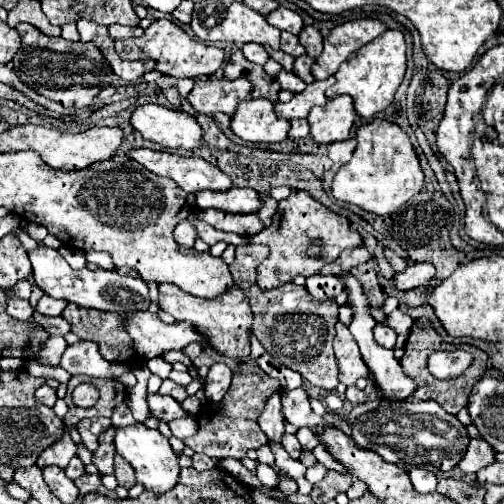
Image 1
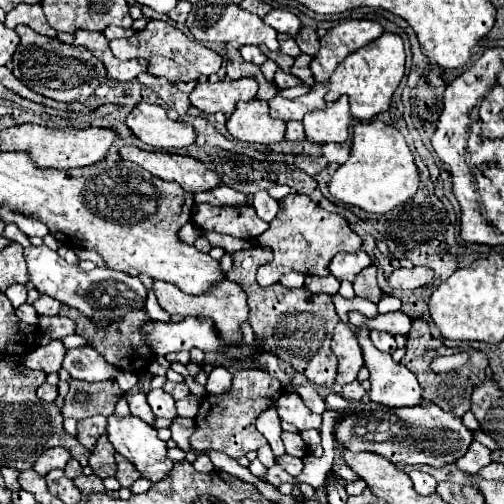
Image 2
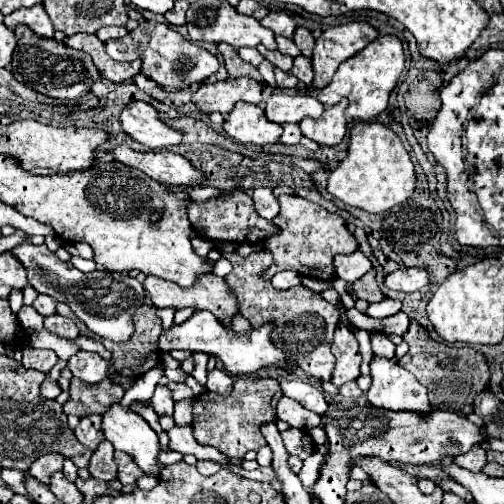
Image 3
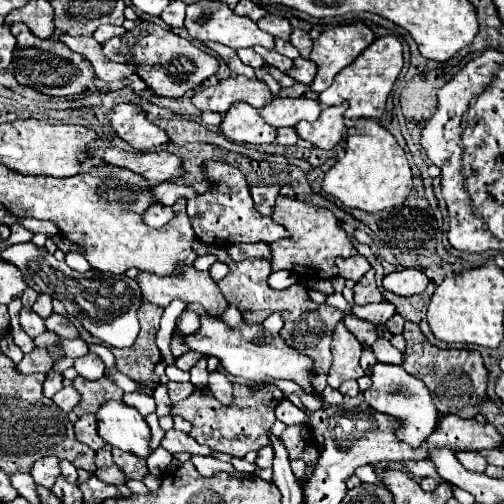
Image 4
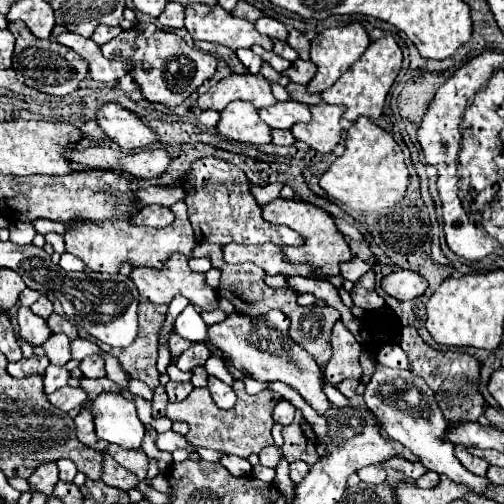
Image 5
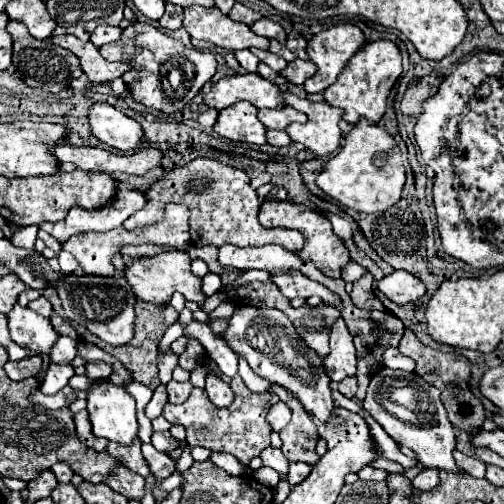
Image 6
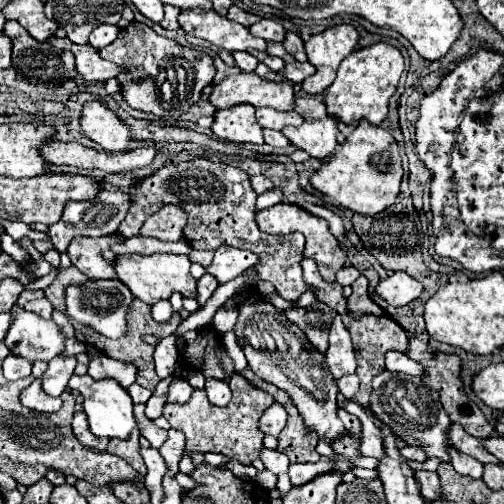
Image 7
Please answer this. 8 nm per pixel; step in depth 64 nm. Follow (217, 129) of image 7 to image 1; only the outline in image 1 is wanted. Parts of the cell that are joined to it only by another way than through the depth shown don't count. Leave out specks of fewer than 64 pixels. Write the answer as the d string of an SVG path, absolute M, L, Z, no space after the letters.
M264 98L240 102L230 126L244 142L282 142L290 130L290 122L276 116L274 102Z

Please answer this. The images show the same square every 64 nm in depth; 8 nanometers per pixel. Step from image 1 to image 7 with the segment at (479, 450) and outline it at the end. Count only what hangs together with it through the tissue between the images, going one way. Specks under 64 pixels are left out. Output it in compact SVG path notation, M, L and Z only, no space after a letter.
M452 448L450 456L452 456L452 466L458 474L464 474L464 476L470 476L470 478L482 478L482 472L484 472L482 462L458 452L456 448Z

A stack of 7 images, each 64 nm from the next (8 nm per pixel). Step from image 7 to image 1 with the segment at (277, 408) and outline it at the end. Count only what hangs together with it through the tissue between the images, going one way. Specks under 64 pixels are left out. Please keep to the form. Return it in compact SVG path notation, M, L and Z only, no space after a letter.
M302 386L284 392L282 412L284 412L284 418L290 424L294 424L296 428L302 428L302 426L318 428L322 424L322 418L312 412L310 396L308 396L308 392Z

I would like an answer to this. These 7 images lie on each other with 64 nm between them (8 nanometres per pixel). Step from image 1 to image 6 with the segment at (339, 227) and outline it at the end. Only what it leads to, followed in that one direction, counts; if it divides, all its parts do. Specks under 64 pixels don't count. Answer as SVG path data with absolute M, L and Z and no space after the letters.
M268 200L268 202L262 204L258 218L260 218L260 224L266 226L266 228L280 226L280 228L292 228L292 230L302 232L304 238L306 238L306 244L304 244L304 248L302 248L300 252L296 252L296 256L298 256L300 260L310 260L310 262L314 262L314 266L316 266L320 272L324 272L326 276L330 276L330 278L338 278L342 266L350 262L348 248L346 248L344 242L334 234L330 220L328 220L324 214L320 214L318 210L308 208L306 204L282 202L282 200Z

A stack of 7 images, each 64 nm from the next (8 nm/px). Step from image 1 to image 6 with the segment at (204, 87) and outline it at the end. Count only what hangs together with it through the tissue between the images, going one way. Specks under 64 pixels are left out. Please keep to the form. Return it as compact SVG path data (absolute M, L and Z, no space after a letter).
M234 74L220 78L208 94L204 94L204 104L214 110L224 110L226 106L248 100L256 108L280 108L284 106L280 98L280 88L262 78L260 74Z

